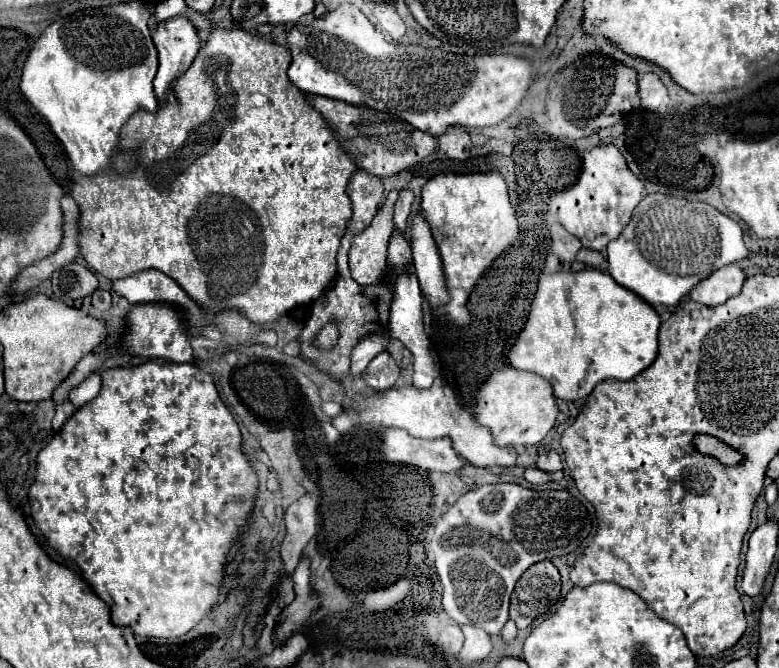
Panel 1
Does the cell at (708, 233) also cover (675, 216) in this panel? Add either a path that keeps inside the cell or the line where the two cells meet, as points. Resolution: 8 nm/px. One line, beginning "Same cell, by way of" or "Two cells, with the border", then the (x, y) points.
Same cell, by way of (694, 224)

